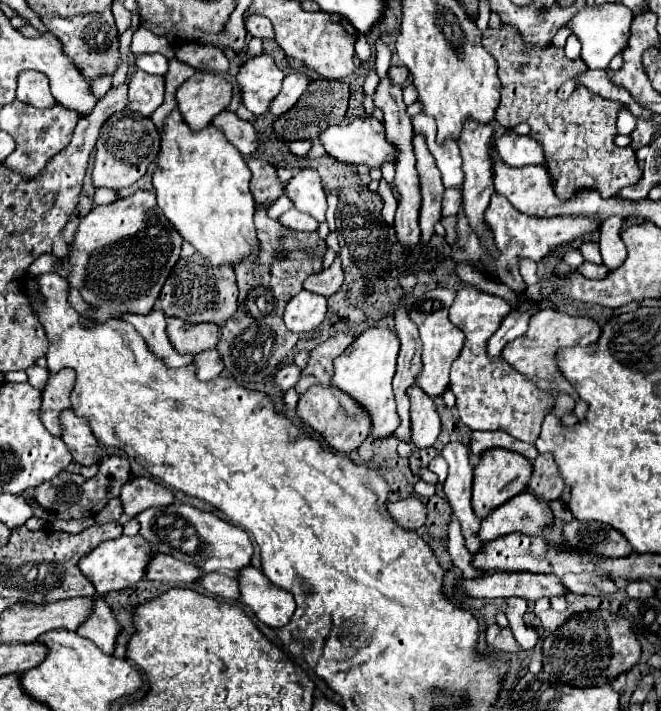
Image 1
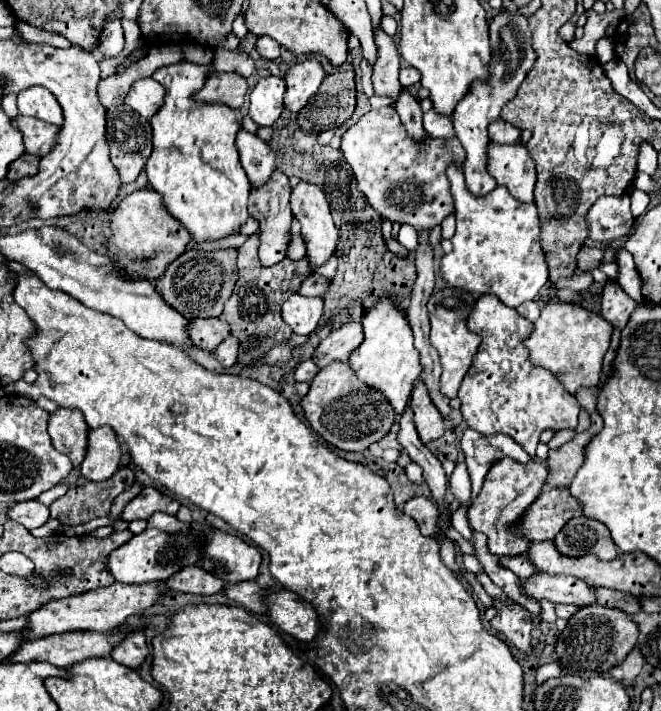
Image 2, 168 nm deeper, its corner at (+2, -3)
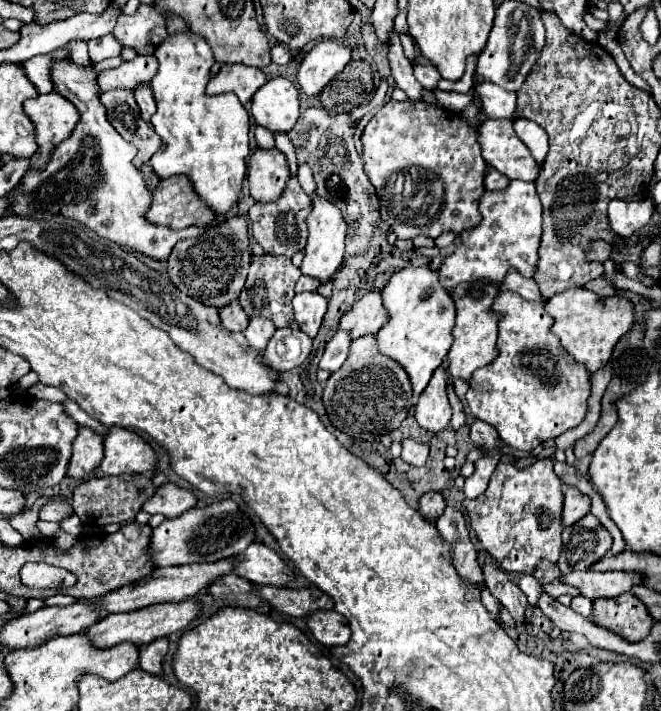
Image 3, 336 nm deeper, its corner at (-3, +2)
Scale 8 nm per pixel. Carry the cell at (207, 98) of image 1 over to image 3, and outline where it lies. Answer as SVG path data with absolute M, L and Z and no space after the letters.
M227 63L207 83L207 95L217 95L217 93L231 91L245 105L265 81L267 79L265 79L263 71L257 69L257 67L247 67L243 63Z

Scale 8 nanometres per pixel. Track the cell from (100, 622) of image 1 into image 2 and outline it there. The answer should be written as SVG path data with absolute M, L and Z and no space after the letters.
M140 630L126 632L126 638L122 640L122 646L114 648L110 656L114 660L118 660L118 664L124 664L132 670L138 670L148 656L148 644L146 644L144 632L140 632Z

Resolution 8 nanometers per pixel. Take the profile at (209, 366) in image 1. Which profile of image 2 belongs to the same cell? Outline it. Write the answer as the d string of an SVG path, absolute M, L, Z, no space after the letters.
M228 336L216 350L214 350L214 356L222 362L224 368L230 368L238 362L238 356L240 356L240 342L236 336Z

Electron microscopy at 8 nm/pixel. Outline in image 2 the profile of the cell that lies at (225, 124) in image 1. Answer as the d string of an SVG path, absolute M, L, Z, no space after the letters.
M240 130L236 138L236 146L240 152L240 162L242 168L250 180L252 188L264 186L272 172L276 170L276 152L258 136Z

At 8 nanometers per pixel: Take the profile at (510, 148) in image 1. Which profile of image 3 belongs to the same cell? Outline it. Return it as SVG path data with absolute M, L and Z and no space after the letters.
M479 83L477 85L483 111L487 113L487 119L513 119L515 115L515 93L505 91L493 83Z

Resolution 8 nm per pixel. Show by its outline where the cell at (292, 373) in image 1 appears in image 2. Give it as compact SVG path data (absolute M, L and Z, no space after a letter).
M306 360L306 362L298 364L298 368L294 370L294 378L296 378L296 382L312 382L314 376L318 374L318 370L320 368L316 366L314 360Z

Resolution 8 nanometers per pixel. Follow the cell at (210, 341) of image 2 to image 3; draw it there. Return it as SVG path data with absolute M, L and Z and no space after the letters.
M237 301L223 307L219 311L219 317L221 317L223 329L227 329L227 331L243 331L247 327L247 315L243 313L243 309Z

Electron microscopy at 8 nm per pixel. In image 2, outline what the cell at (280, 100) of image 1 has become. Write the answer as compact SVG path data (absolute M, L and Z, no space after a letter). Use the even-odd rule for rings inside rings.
M316 58L296 62L296 64L290 66L288 72L284 76L284 80L286 80L284 104L286 104L286 108L298 112L316 94L316 90L320 88L326 72ZM288 72L290 72L290 80L288 80Z

